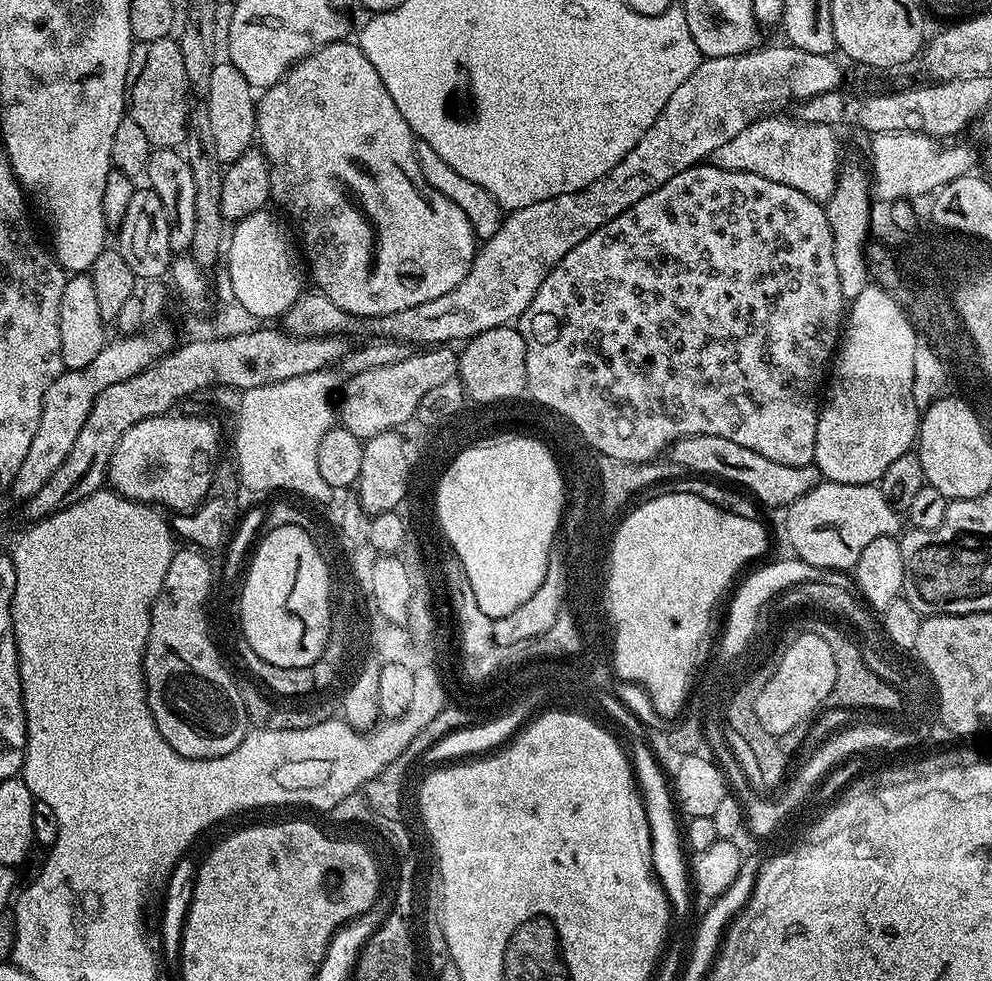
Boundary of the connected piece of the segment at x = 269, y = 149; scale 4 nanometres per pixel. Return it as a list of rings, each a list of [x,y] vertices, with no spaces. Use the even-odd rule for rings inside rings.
[[[348,43],[327,44],[325,48],[311,52],[306,59],[292,65],[273,88],[267,89],[259,97],[256,106],[256,135],[259,149],[268,159],[272,200],[280,203],[296,219],[296,224],[300,227],[301,236],[298,236],[298,240],[302,245],[302,256],[306,261],[307,271],[311,279],[312,276],[316,279],[315,287],[342,311],[349,312],[357,318],[367,318],[394,314],[398,310],[418,306],[418,302],[430,302],[434,298],[442,298],[442,294],[450,294],[450,290],[454,290],[458,282],[466,278],[476,256],[478,239],[466,214],[446,198],[445,194],[432,189],[417,175],[416,137],[413,136],[406,118],[402,118],[398,106],[394,106],[394,98],[390,98],[386,86],[382,86],[382,78],[378,78],[378,70],[374,70],[370,58],[366,58],[359,43]]]

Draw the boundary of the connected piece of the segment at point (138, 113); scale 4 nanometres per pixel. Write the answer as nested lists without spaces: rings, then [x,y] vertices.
[[[163,36],[154,42],[133,43],[130,66],[126,70],[127,119],[138,122],[138,127],[150,138],[153,149],[179,149],[187,138],[188,84],[182,50],[175,39]]]

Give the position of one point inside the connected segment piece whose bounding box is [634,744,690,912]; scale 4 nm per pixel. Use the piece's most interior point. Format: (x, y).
(667, 857)

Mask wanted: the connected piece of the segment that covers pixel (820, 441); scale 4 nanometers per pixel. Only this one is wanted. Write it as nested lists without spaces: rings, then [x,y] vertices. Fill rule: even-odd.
[[[869,286],[866,290],[862,290],[862,294],[858,294],[858,298],[851,301],[850,307],[846,312],[846,323],[842,328],[842,343],[837,347],[834,353],[834,363],[830,368],[830,380],[832,376],[832,385],[827,385],[826,399],[823,401],[820,417],[818,418],[818,434],[816,435],[816,458],[815,465],[820,470],[820,475],[825,481],[833,480],[834,482],[842,482],[843,484],[871,484],[875,485],[882,478],[882,474],[886,474],[886,466],[890,466],[890,462],[902,458],[902,454],[913,451],[914,445],[918,440],[918,429],[920,427],[921,413],[918,411],[914,402],[914,394],[912,387],[914,386],[914,350],[918,346],[918,333],[912,327],[904,309],[900,307],[899,302],[892,297],[885,288],[879,286]]]

